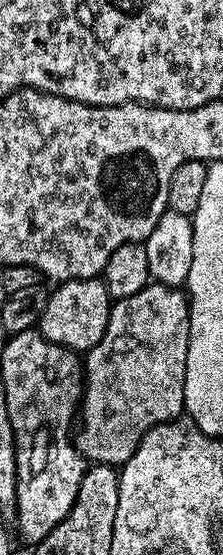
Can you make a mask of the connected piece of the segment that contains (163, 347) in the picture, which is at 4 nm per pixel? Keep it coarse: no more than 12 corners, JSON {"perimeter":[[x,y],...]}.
{"perimeter":[[150,284],[83,358],[75,445],[125,465],[182,417],[186,291]]}

